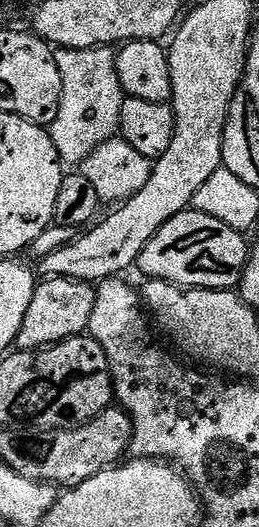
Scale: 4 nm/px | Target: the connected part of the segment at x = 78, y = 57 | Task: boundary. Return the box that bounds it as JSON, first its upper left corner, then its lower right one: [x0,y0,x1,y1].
[49,47,125,166]

